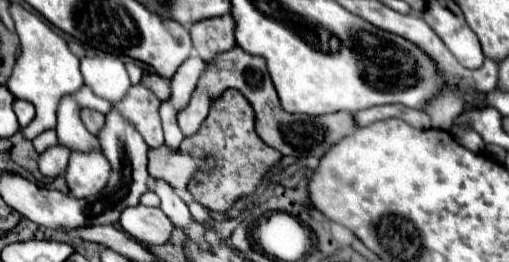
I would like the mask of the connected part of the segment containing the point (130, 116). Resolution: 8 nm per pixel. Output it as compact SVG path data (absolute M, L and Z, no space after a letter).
M143 84L131 86L123 100L113 104L113 108L135 126L149 148L157 148L163 144L159 106L159 98L151 94L151 90L147 90Z

